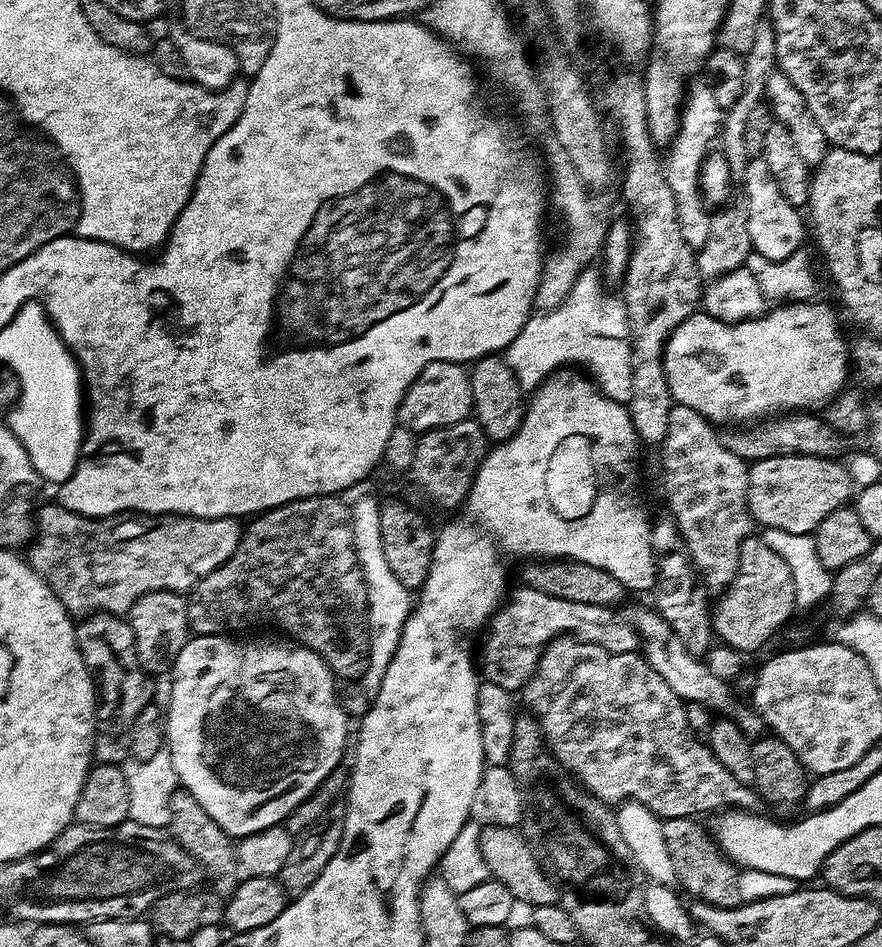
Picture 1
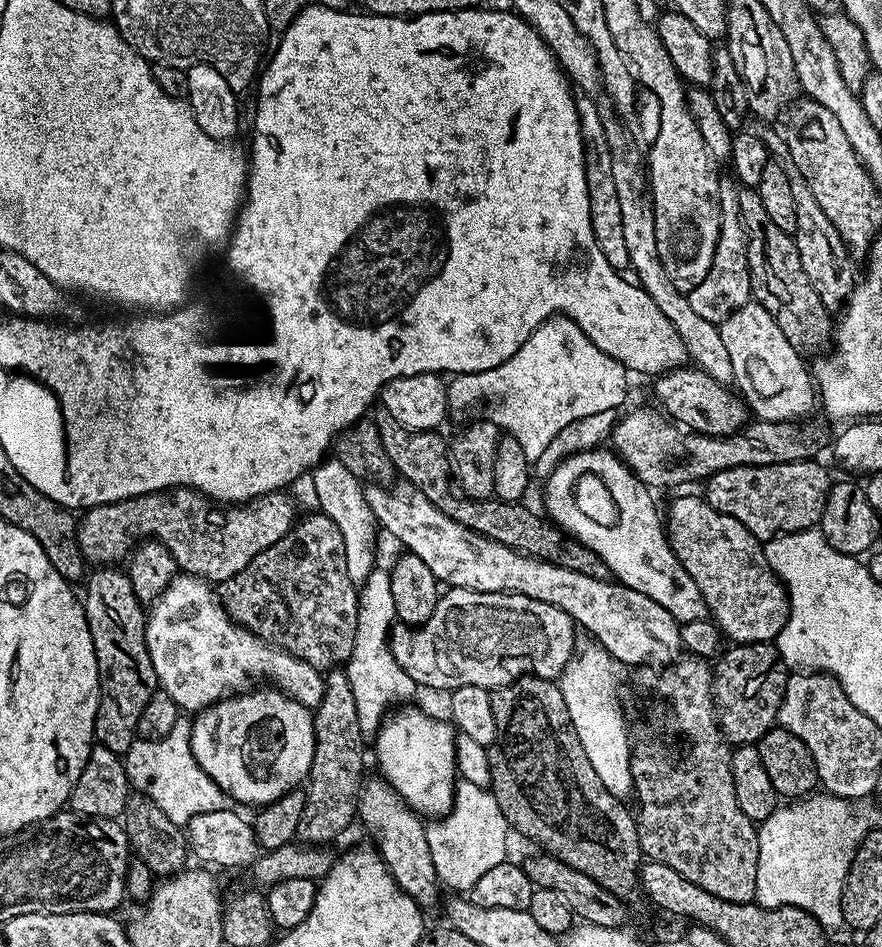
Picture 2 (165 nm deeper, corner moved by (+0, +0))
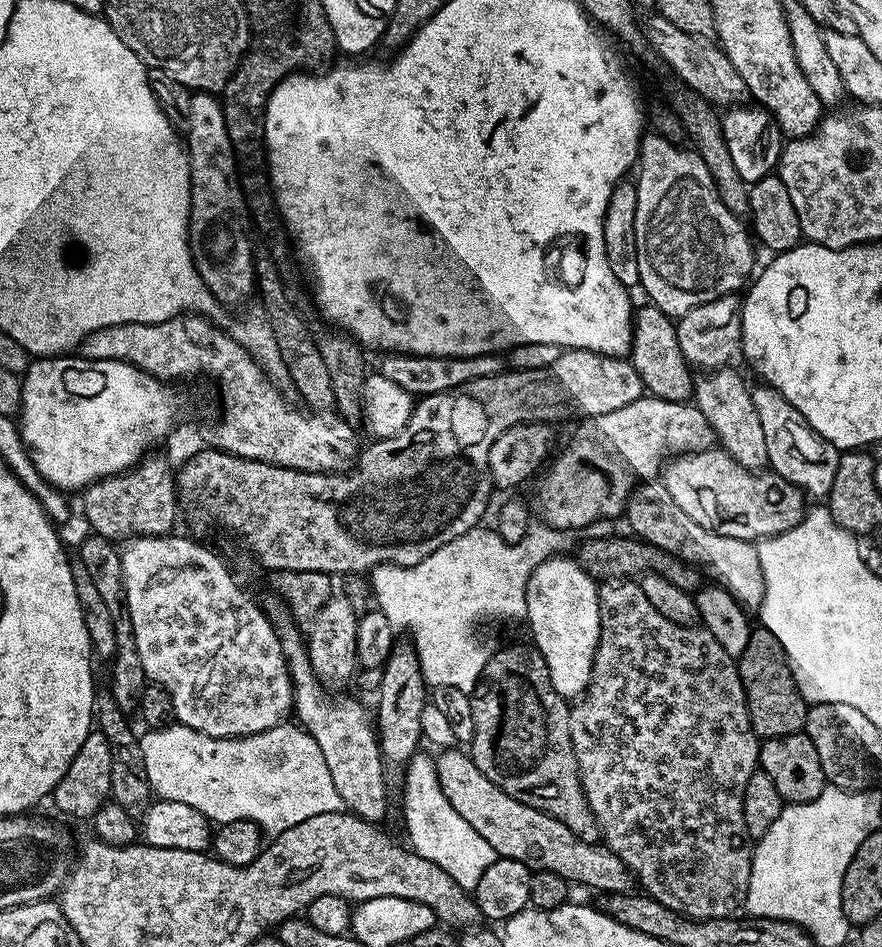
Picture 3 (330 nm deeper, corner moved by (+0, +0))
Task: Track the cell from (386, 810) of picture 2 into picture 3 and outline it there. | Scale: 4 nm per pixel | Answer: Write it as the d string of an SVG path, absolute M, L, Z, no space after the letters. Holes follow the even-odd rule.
M276 608L270 612L270 619L288 663L295 719L304 731L310 733L314 742L318 742L318 750L322 750L322 758L326 758L330 778L342 798L344 808L364 820L380 822L388 812L388 780L384 777L386 765L369 709L367 712L354 697L344 696L348 694L333 694L320 683L314 674L314 666L310 664L305 633L296 629L295 622L282 609Z

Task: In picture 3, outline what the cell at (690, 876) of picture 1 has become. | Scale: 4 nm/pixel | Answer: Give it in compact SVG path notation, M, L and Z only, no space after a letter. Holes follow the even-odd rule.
M635 579L606 580L599 585L600 594L600 641L596 647L596 657L592 663L592 680L583 696L571 705L570 732L572 745L580 771L580 781L584 787L590 808L596 815L596 823L602 833L603 843L610 851L618 854L622 862L632 871L645 893L653 896L662 906L670 906L691 920L717 920L736 918L745 911L750 890L750 870L752 869L753 841L746 830L746 818L742 818L742 794L746 794L746 782L758 770L760 763L761 737L756 735L750 722L746 690L742 686L740 665L737 657L726 654L722 645L714 639L714 634L699 623L680 625L664 618L650 604Z

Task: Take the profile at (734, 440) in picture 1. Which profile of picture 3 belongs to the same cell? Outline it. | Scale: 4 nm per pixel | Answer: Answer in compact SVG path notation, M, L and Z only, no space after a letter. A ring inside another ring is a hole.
M645 303L645 308L637 307L632 321L632 351L630 359L634 370L642 378L645 389L651 395L670 402L688 402L694 396L693 369L684 360L676 337L673 317L667 316L655 304Z

